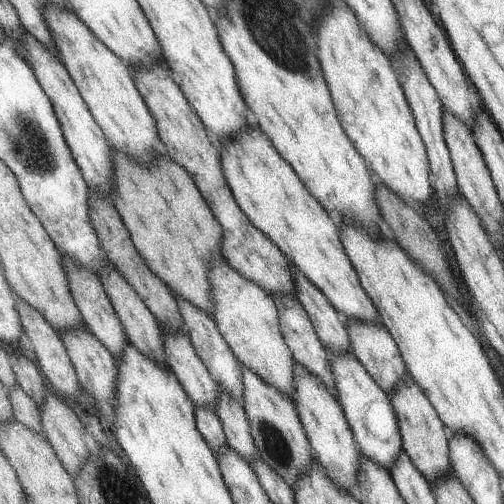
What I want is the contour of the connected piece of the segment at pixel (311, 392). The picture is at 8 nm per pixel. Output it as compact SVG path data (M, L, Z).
M296 364L293 370L293 394L295 407L310 443L314 460L341 489L357 495L358 464L361 464L361 454L354 442L350 425L346 420L342 405L334 394L315 377Z

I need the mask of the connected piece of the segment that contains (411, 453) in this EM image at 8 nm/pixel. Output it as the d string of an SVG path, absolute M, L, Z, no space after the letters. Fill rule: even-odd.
M408 376L389 394L389 399L397 416L403 451L410 457L412 464L430 484L449 475L451 466L448 432L423 390Z

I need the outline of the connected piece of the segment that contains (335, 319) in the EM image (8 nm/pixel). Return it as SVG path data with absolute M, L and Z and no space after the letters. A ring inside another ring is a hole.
M292 266L296 300L304 307L314 325L317 337L326 350L333 353L350 353L346 323L341 314L328 302L308 278Z

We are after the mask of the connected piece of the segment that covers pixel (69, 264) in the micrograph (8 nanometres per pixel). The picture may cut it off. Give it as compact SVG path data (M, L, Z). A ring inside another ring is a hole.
M66 255L61 256L61 261L65 267L67 281L69 282L70 292L72 293L75 305L81 312L85 326L91 333L115 356L116 360L121 355L124 345L128 342L120 319L117 317L116 311L105 293L103 284L96 273L91 270L82 269L71 261Z

